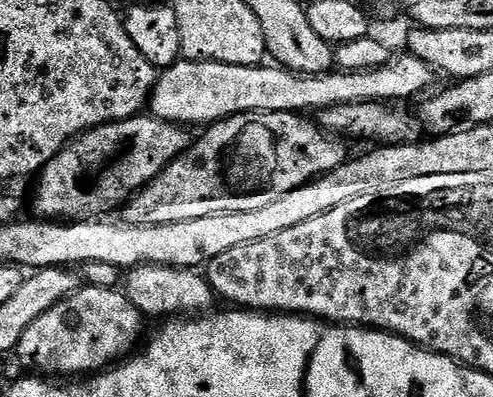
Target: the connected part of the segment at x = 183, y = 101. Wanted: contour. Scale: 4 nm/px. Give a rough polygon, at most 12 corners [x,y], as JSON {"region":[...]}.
{"region":[[410,54],[369,72],[181,58],[149,112],[210,126],[250,112],[311,114],[426,93]]}

